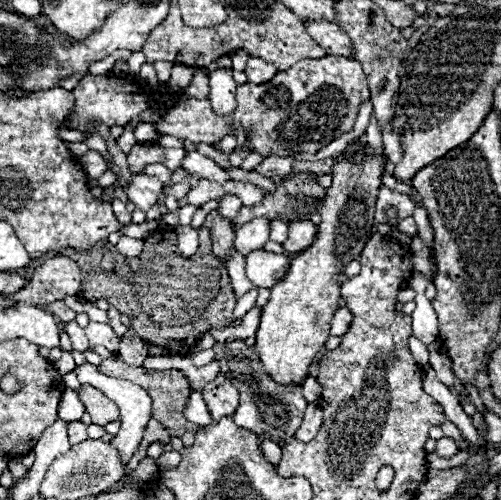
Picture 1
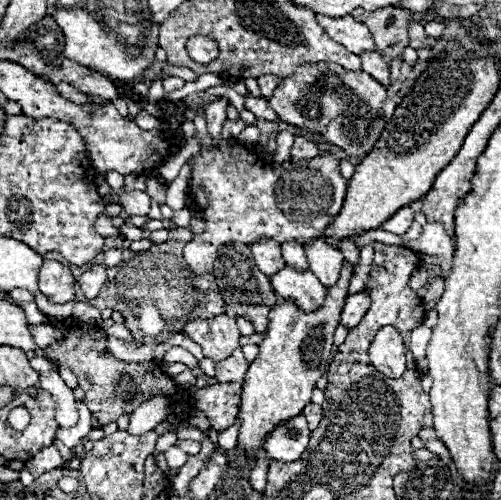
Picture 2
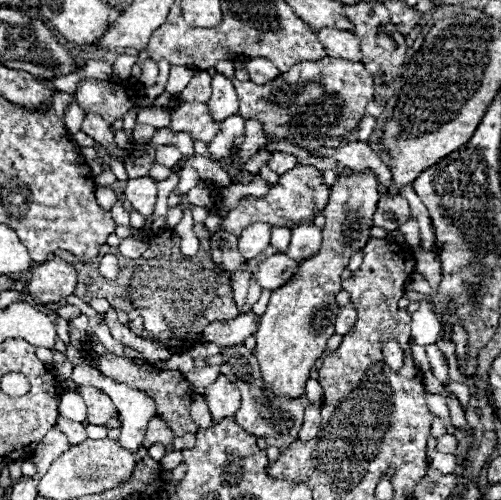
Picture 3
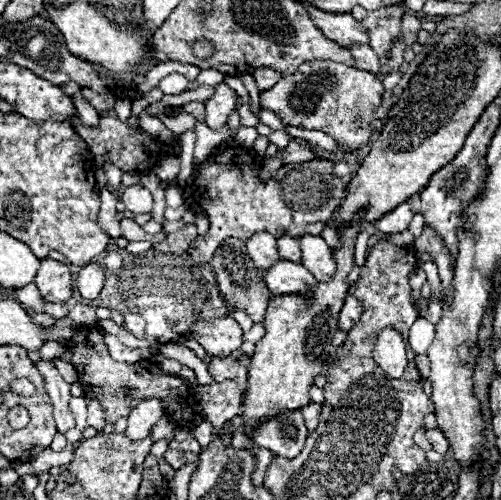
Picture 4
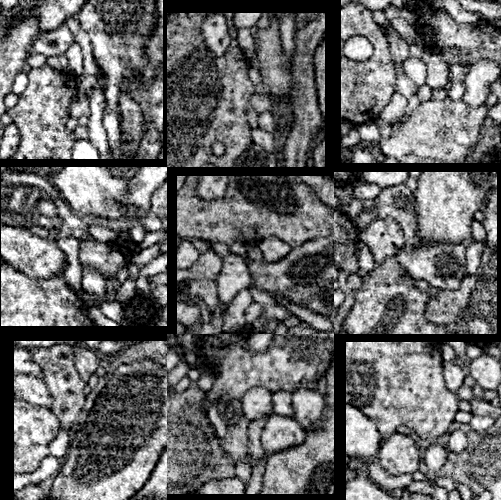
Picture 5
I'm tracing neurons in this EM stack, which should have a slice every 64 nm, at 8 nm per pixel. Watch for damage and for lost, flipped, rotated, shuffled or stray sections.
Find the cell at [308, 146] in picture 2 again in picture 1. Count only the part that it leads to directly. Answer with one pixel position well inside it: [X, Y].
[279, 166]

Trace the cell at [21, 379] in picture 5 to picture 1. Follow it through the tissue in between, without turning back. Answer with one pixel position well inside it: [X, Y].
[331, 38]

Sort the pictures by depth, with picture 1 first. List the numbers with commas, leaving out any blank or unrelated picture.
1, 3, 5, 4, 2

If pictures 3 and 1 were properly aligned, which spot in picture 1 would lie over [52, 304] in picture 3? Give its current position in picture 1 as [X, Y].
[52, 304]

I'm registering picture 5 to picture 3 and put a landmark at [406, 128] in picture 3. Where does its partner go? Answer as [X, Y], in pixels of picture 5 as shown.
[86, 468]

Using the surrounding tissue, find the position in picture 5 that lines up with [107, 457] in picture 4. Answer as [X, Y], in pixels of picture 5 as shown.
[447, 119]

